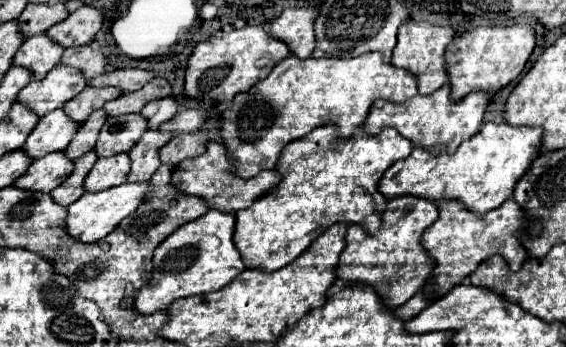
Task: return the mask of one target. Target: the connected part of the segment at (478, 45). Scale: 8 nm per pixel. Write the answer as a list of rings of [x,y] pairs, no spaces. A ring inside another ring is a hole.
[[[529,25],[513,27],[475,27],[451,41],[447,47],[447,75],[451,101],[461,101],[473,91],[497,93],[525,69],[535,47],[535,33]]]

